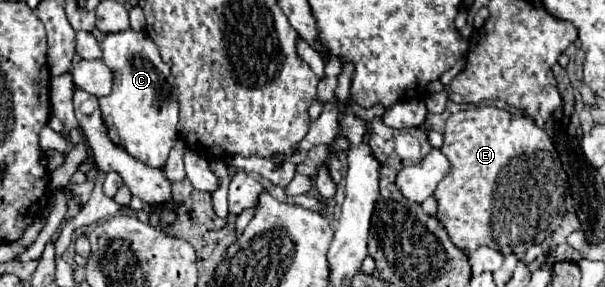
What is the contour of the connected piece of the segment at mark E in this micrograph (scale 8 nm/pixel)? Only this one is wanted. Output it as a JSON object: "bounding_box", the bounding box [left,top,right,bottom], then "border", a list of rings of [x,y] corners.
{"bounding_box":[435,107,567,257],"border":[[[473,107],[453,113],[447,119],[443,133],[443,155],[449,159],[451,169],[435,189],[437,219],[449,233],[449,239],[463,251],[475,251],[485,245],[501,249],[509,245],[509,251],[523,257],[531,245],[543,243],[563,221],[565,209],[565,181],[567,175],[561,167],[557,149],[549,135],[535,125],[529,115],[513,115],[497,107]]]}

